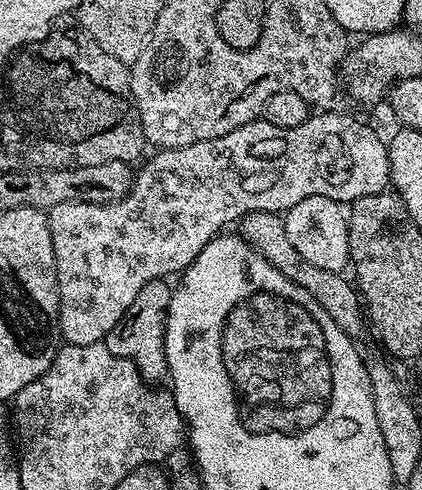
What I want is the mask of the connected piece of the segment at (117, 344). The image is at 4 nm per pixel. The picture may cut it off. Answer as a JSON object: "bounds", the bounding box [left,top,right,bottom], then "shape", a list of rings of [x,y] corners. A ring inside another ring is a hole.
{"bounds":[103,280,173,383],"shape":[[[167,280],[151,281],[134,295],[134,303],[118,319],[114,331],[107,333],[103,345],[110,351],[110,355],[118,355],[134,363],[134,367],[149,383],[160,383],[165,380],[168,364],[164,350],[164,336],[166,335],[166,319],[172,298],[173,286]],[[161,380],[161,381],[160,381]]]}

